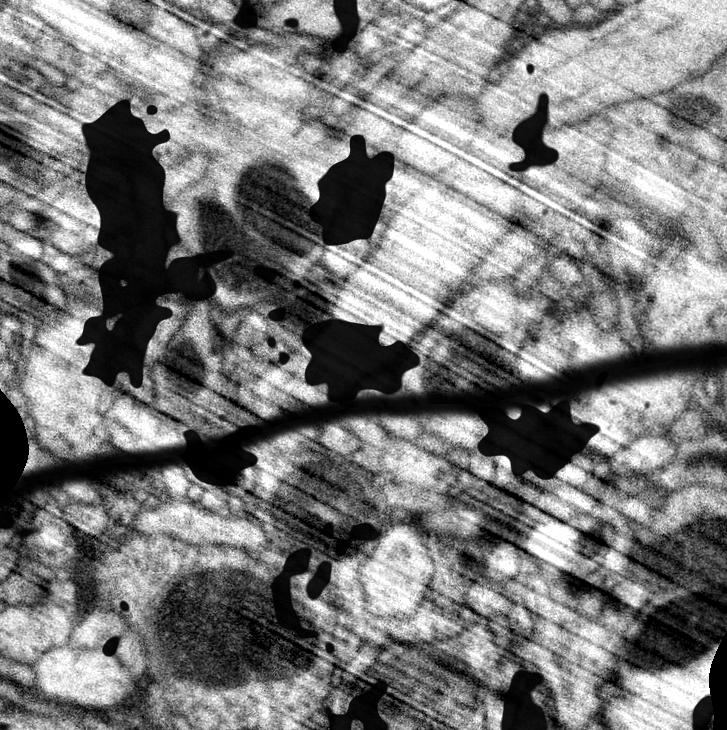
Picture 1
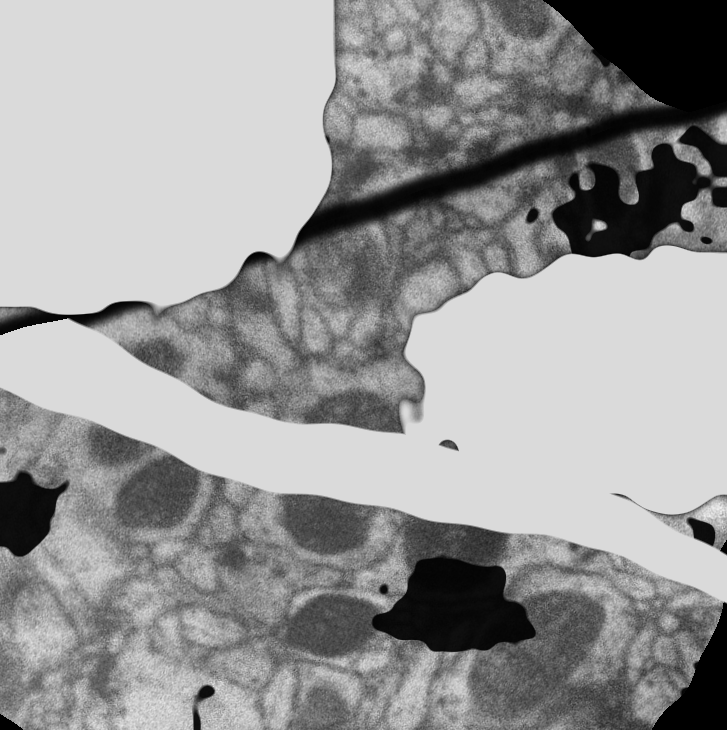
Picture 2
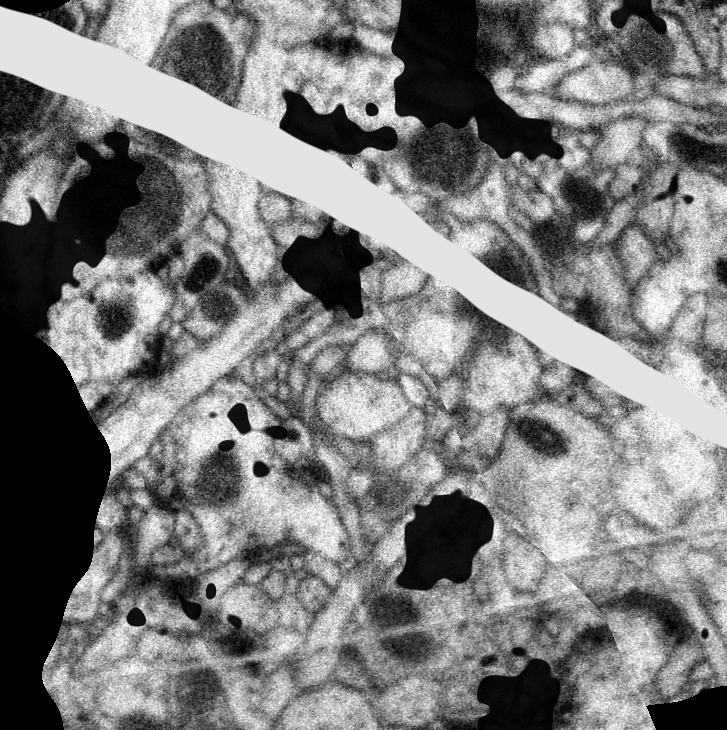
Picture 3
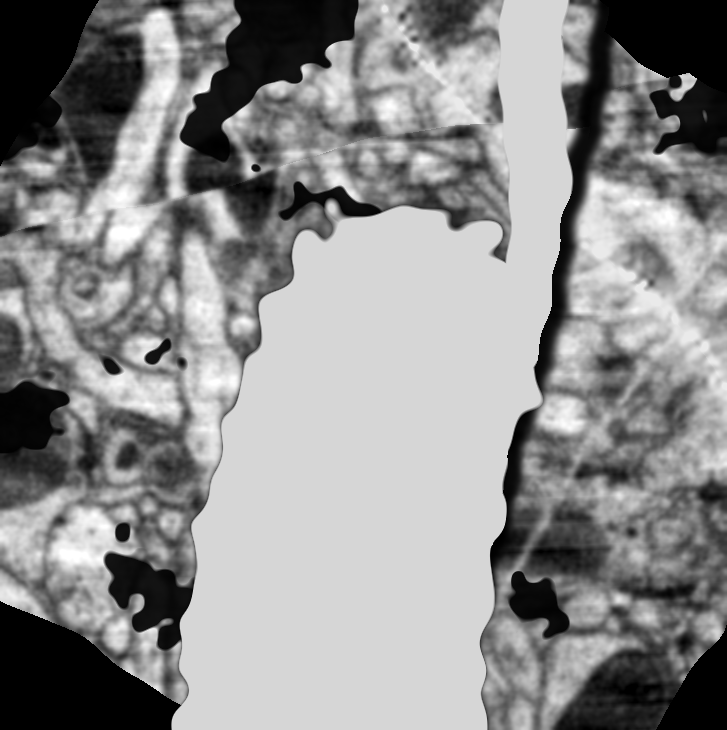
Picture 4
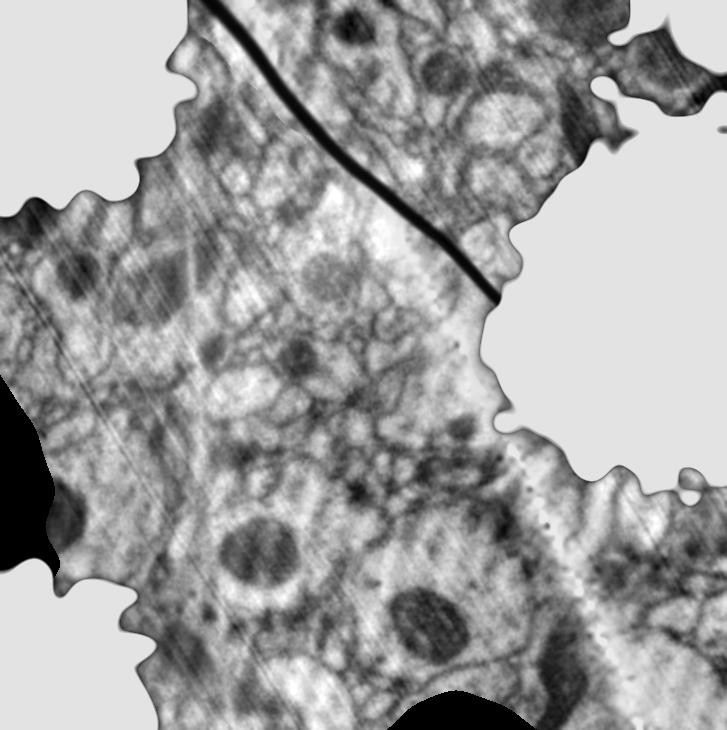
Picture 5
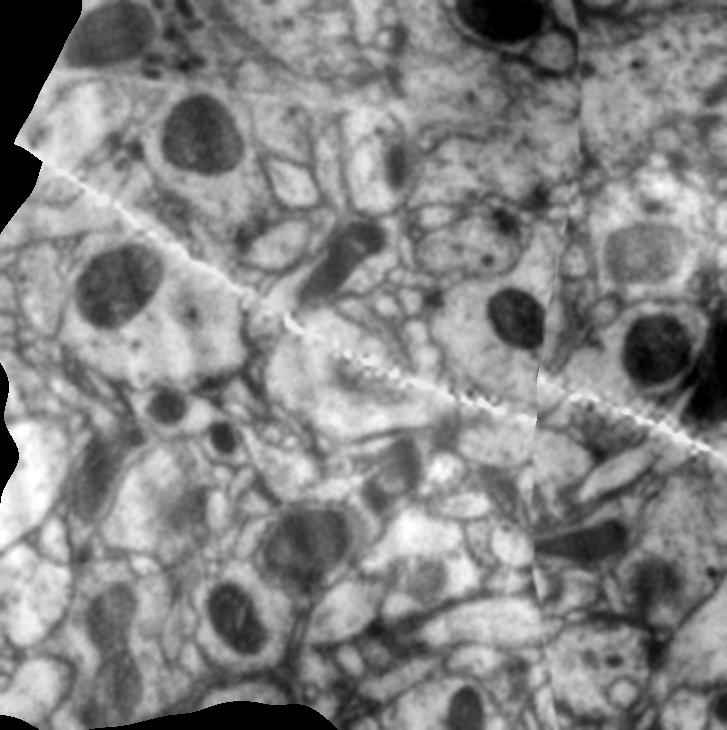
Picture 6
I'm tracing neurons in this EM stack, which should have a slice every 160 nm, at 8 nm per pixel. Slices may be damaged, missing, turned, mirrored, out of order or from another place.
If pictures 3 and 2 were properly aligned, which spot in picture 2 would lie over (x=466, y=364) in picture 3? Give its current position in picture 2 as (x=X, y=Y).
(x=316, y=401)

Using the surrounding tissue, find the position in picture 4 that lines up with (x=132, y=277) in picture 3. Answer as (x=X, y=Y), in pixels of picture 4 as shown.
(x=69, y=499)

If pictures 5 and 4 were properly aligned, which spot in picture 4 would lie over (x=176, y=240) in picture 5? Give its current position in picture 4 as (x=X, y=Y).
(x=532, y=572)

